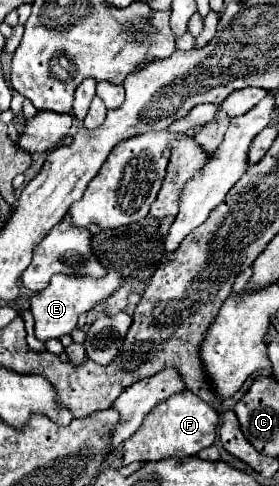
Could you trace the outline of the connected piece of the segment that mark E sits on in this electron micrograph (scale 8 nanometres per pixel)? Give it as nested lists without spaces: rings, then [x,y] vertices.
[[[109,270],[103,278],[91,278],[91,276],[67,276],[67,274],[55,274],[49,282],[49,286],[41,292],[37,292],[31,298],[31,312],[35,316],[35,336],[43,342],[51,338],[61,338],[63,334],[69,334],[77,326],[77,318],[81,314],[87,314],[93,310],[99,302],[109,298],[123,282],[125,278]]]

